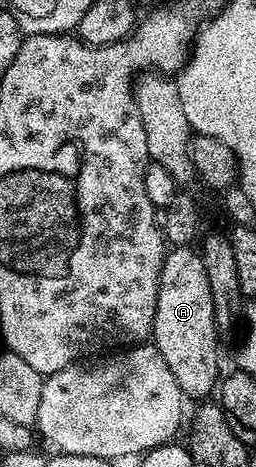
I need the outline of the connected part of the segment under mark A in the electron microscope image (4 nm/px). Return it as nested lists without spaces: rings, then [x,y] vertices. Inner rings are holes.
[[[173,247],[165,254],[165,262],[163,263],[163,271],[161,272],[161,278],[159,279],[159,299],[157,300],[157,306],[155,307],[155,323],[153,324],[153,336],[151,338],[152,344],[157,346],[159,355],[163,355],[164,361],[167,363],[167,367],[171,371],[171,375],[175,375],[175,383],[179,383],[182,394],[186,398],[189,397],[201,397],[197,399],[205,399],[209,392],[216,390],[219,385],[219,378],[222,376],[223,368],[221,369],[221,361],[217,358],[217,340],[219,340],[219,334],[217,332],[217,324],[215,323],[215,307],[213,306],[213,300],[211,299],[211,283],[207,283],[207,267],[203,267],[203,259],[200,252],[193,247]]]

